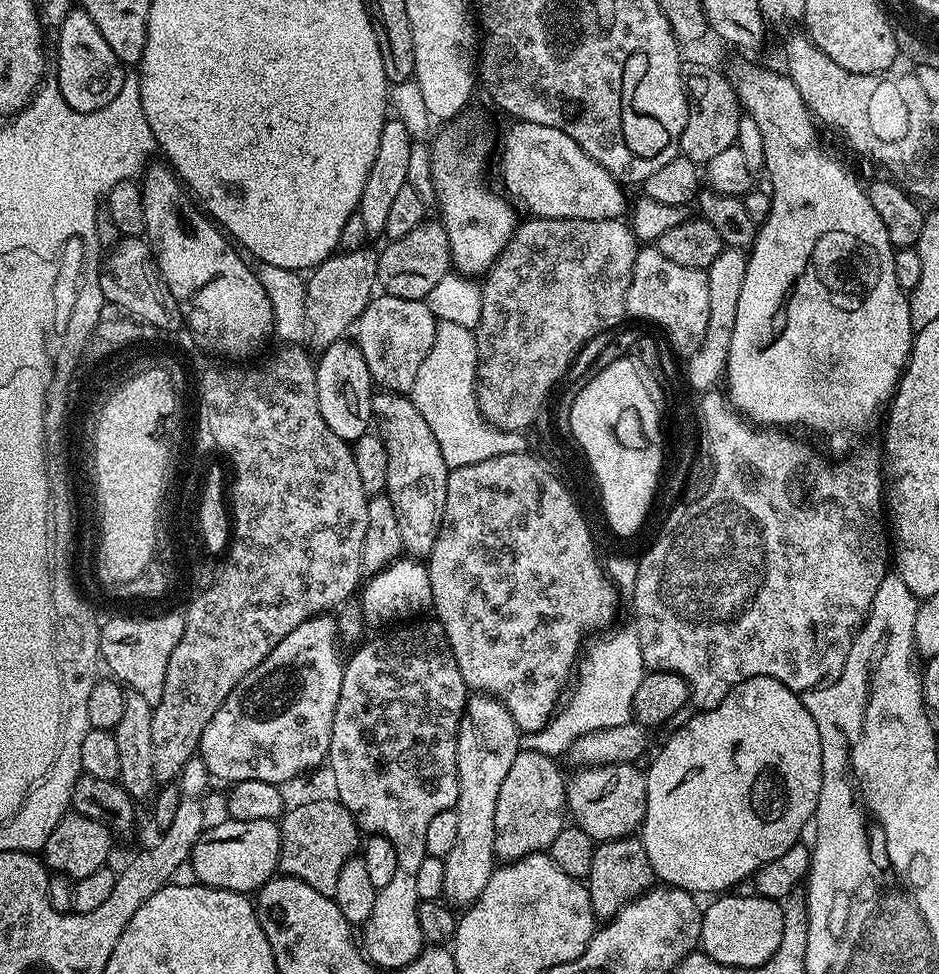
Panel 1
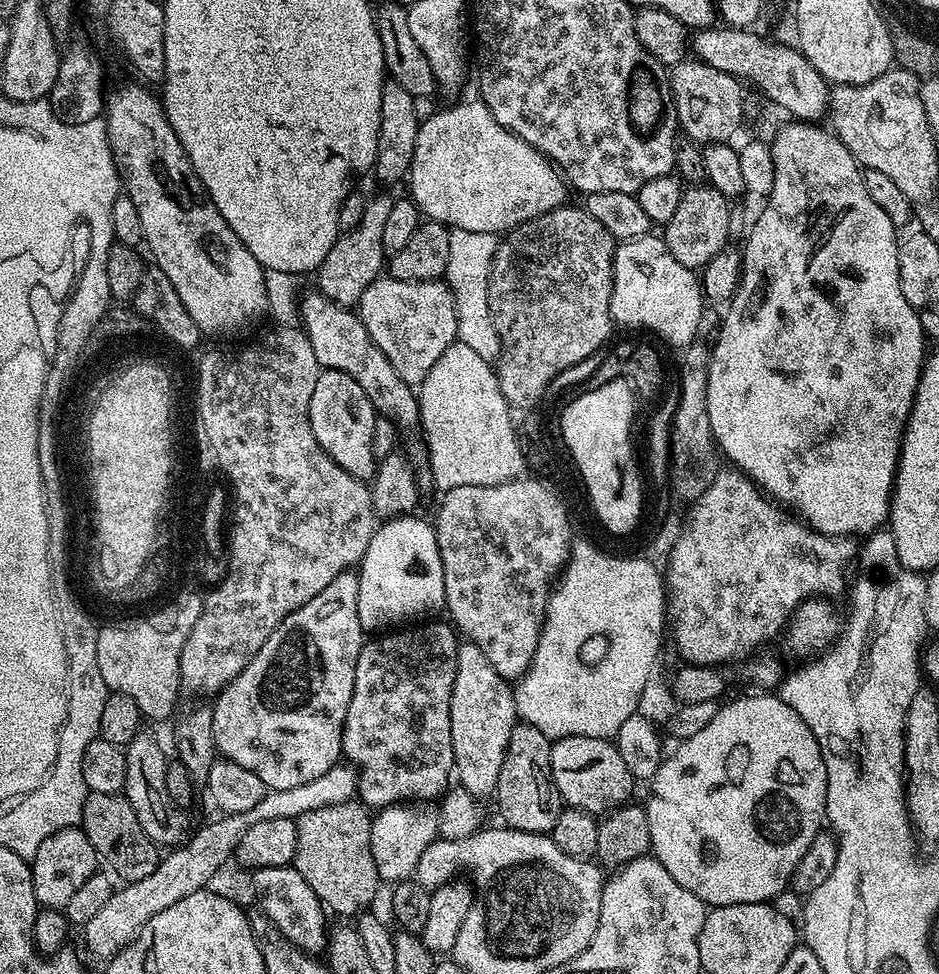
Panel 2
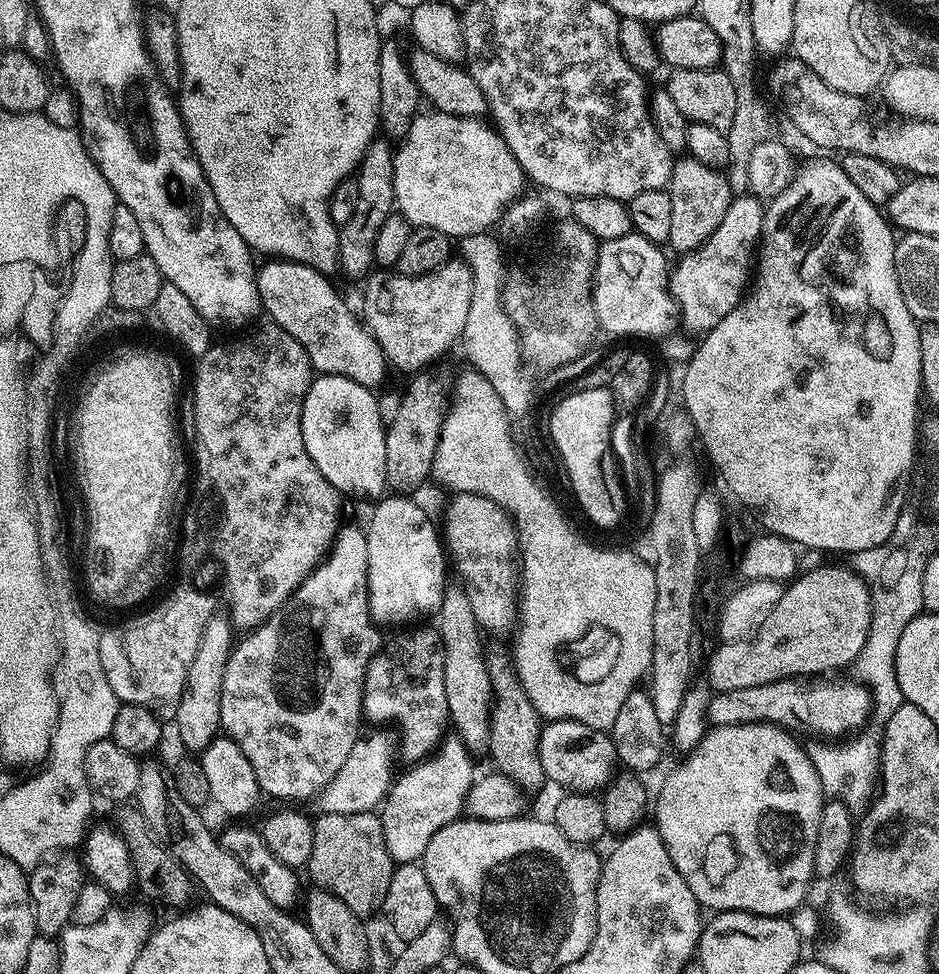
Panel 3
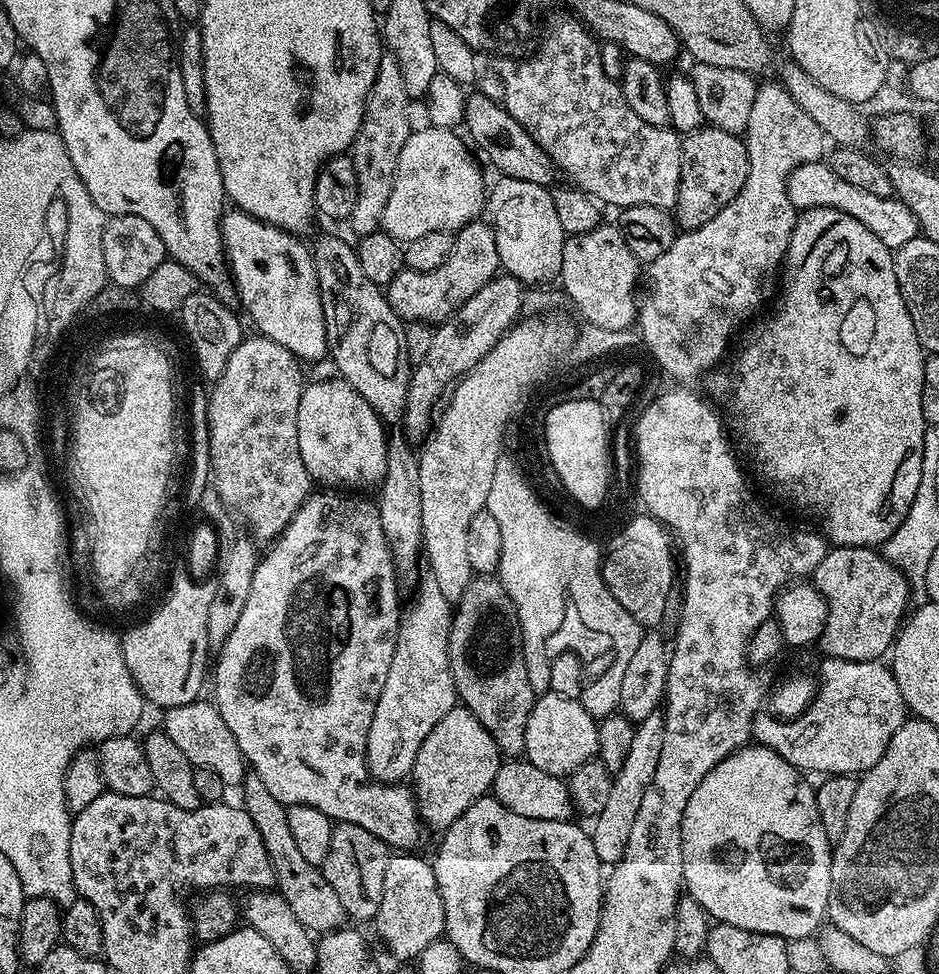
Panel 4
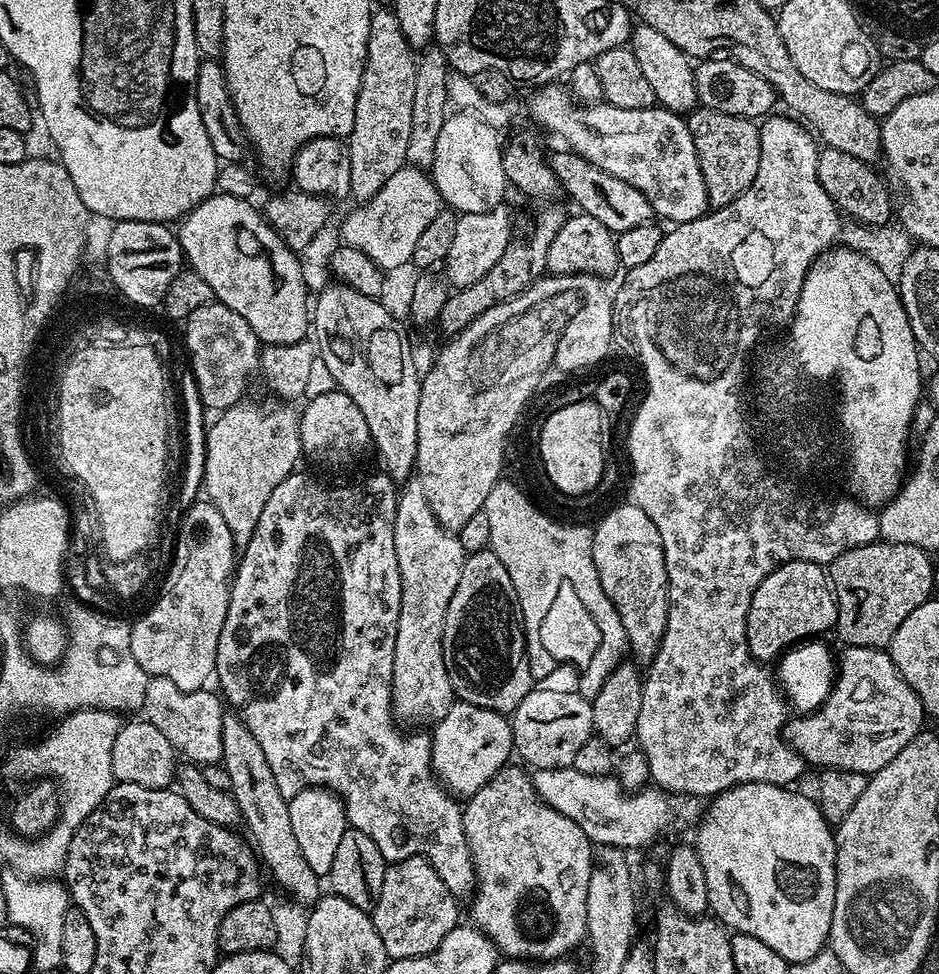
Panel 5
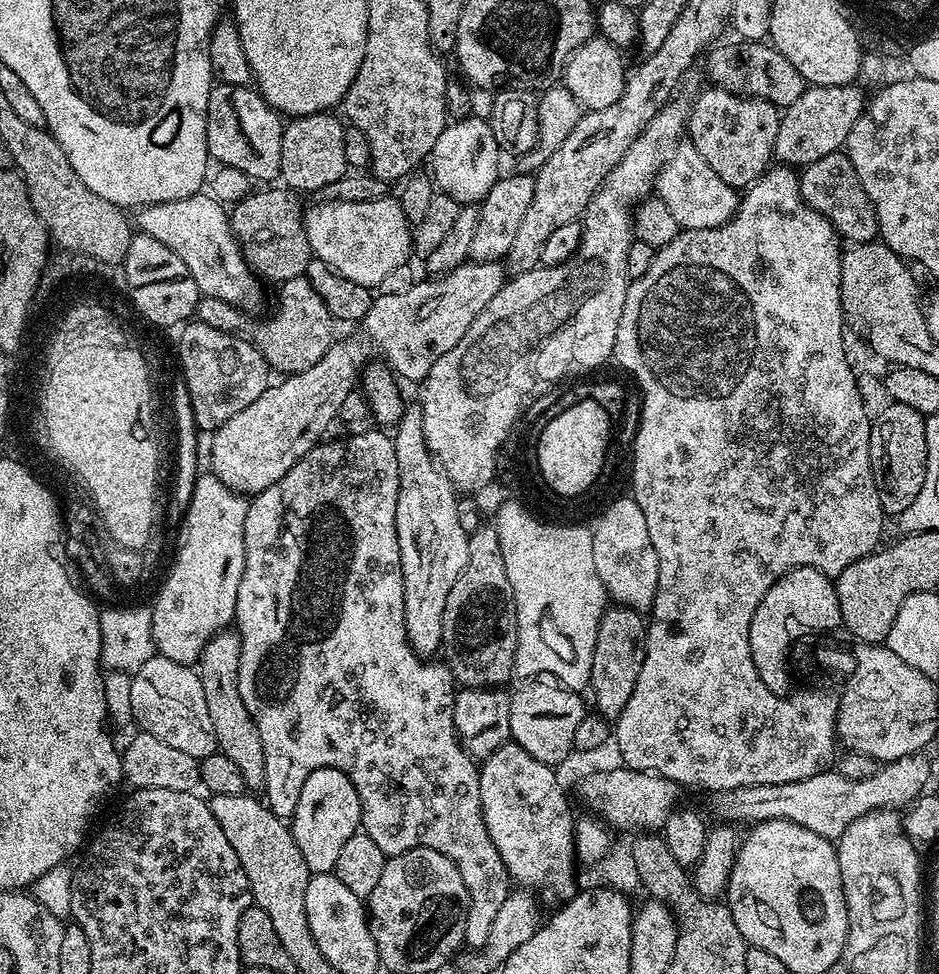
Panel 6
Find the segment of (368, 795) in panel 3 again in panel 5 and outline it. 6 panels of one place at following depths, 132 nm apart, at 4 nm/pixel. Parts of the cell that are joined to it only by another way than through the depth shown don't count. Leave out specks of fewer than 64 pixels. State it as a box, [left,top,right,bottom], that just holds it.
[392,478,465,726]

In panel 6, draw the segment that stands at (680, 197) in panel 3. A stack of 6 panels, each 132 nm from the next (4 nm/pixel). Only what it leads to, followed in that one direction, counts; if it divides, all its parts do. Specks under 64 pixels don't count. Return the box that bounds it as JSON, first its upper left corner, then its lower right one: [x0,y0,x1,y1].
[686,86,781,190]

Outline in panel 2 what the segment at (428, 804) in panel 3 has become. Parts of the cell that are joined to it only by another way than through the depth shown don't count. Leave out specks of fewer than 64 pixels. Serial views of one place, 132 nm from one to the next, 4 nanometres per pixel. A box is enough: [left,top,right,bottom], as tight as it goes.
[370,802,437,881]

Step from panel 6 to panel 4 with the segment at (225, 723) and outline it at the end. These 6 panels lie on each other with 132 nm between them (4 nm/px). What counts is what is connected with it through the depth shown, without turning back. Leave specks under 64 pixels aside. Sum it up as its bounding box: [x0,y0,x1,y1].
[242,774,346,934]

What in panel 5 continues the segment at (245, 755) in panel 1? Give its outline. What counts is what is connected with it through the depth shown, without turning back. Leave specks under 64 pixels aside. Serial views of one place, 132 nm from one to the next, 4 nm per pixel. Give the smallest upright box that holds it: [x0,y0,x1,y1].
[215,470,477,901]

